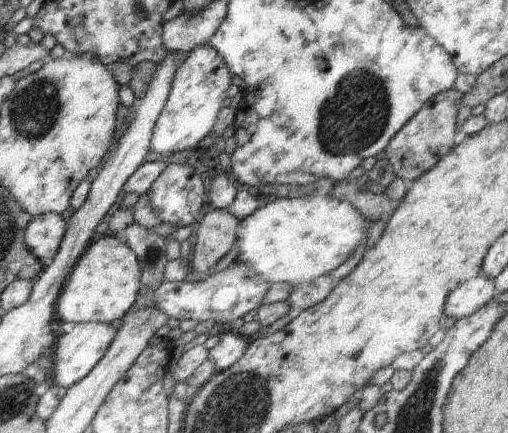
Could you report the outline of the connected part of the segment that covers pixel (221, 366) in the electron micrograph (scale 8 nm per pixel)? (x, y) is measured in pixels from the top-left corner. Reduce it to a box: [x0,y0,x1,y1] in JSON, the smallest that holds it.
[209,331,249,371]

